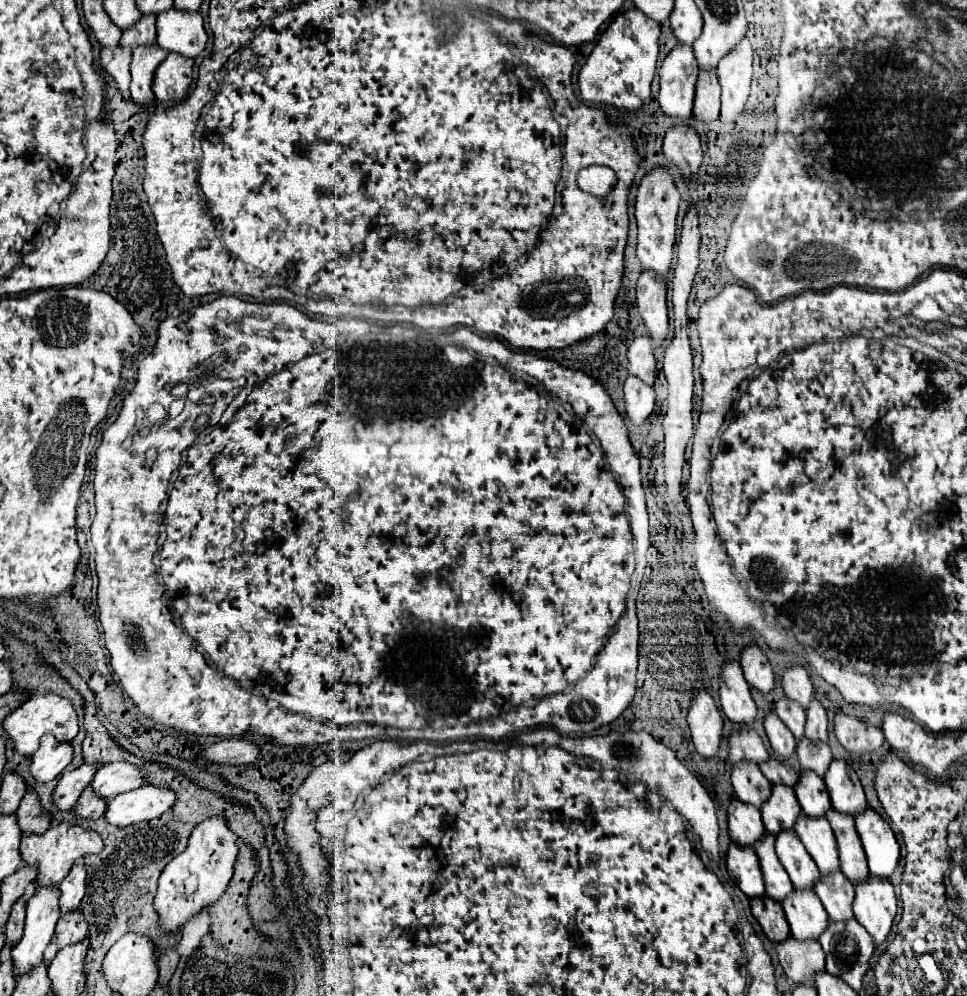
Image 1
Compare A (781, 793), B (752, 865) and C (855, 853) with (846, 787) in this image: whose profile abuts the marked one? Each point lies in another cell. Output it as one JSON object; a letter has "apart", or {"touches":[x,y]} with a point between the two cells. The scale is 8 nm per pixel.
{"A":"apart","B":"apart","C":{"touches":[842,812]}}

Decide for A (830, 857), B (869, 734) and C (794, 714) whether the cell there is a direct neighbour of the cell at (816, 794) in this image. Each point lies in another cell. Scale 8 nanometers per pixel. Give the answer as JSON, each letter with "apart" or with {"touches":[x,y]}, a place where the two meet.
{"A":{"touches":[810,815]},"B":"apart","C":"apart"}

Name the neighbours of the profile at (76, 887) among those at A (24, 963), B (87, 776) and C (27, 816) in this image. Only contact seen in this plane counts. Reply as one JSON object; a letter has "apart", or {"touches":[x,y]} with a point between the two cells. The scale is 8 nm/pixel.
{"A":{"touches":[59,898]},"B":"apart","C":"apart"}

